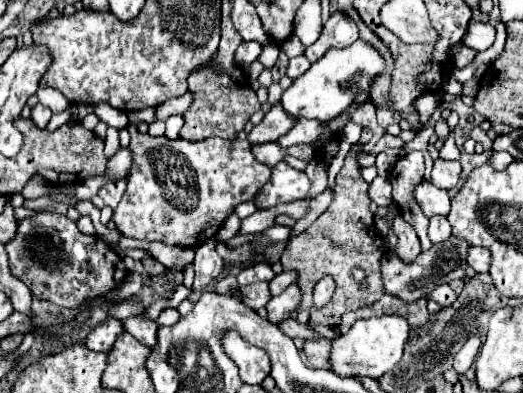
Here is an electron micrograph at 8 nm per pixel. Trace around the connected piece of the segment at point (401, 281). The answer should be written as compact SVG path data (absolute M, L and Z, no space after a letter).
M453 236L447 242L439 242L433 244L427 252L421 252L417 256L417 260L413 264L405 264L401 262L391 250L385 254L385 258L381 260L381 274L383 274L383 282L385 282L385 290L389 294L395 294L407 302L413 302L417 298L423 298L425 294L429 294L435 286L439 284L447 284L455 278L467 280L475 276L475 270L469 266L469 262L465 262L465 254L469 252L469 244L461 242L461 238Z

